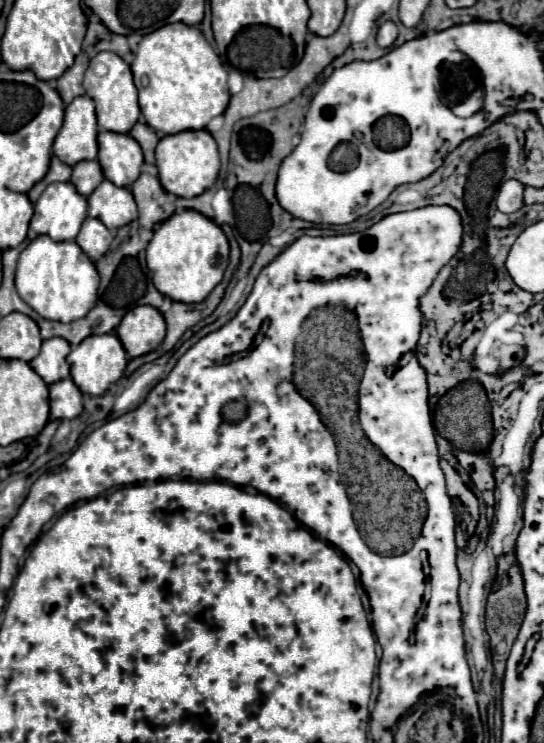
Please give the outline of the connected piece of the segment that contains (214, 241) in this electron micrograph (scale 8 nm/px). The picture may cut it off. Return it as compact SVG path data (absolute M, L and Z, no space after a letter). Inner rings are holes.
M194 209L176 211L154 231L152 241L146 247L146 265L156 289L182 303L200 303L222 281L228 267L230 245L224 231L206 215Z

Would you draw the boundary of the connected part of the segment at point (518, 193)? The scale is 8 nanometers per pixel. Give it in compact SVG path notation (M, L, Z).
M506 181L496 197L496 205L502 213L514 213L518 211L524 203L522 203L522 193L524 193L524 185L520 181Z

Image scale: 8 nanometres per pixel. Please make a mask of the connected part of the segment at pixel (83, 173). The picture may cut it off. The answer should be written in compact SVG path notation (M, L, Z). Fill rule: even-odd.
M80 161L72 167L72 183L78 189L80 195L88 197L100 183L102 183L104 175L100 171L100 163L94 161Z

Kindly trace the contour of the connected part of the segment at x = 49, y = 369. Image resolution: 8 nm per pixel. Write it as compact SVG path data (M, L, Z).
M52 337L42 341L42 349L36 359L30 361L30 367L50 385L60 379L70 377L70 367L66 363L66 355L70 353L70 345L66 339Z

